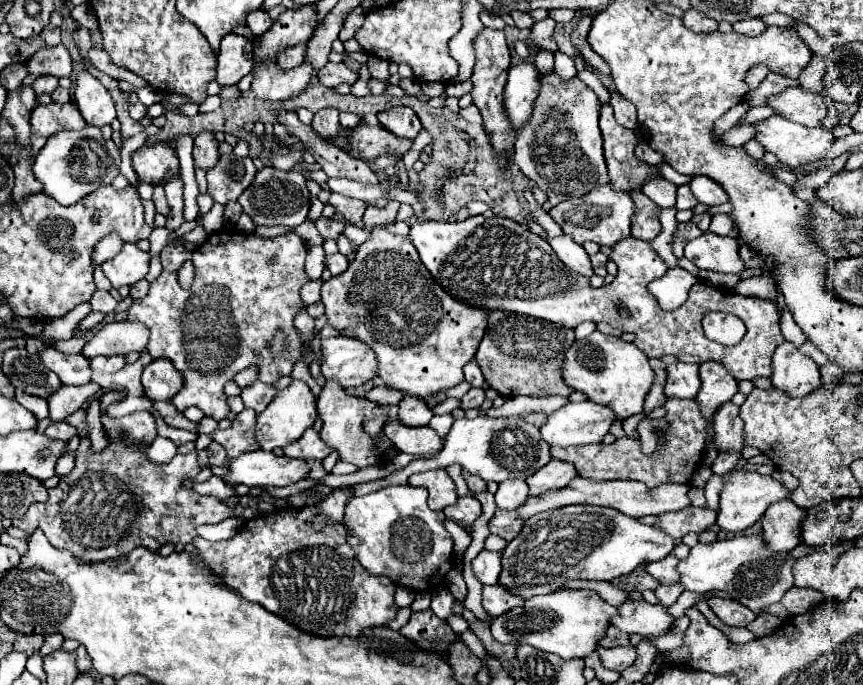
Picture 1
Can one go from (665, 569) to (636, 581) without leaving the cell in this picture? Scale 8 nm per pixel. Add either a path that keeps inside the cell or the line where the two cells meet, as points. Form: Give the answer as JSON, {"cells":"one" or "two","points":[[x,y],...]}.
{"cells":"two","points":[[643,565],[644,570],[647,573],[649,573],[649,575],[652,575],[660,584]]}

